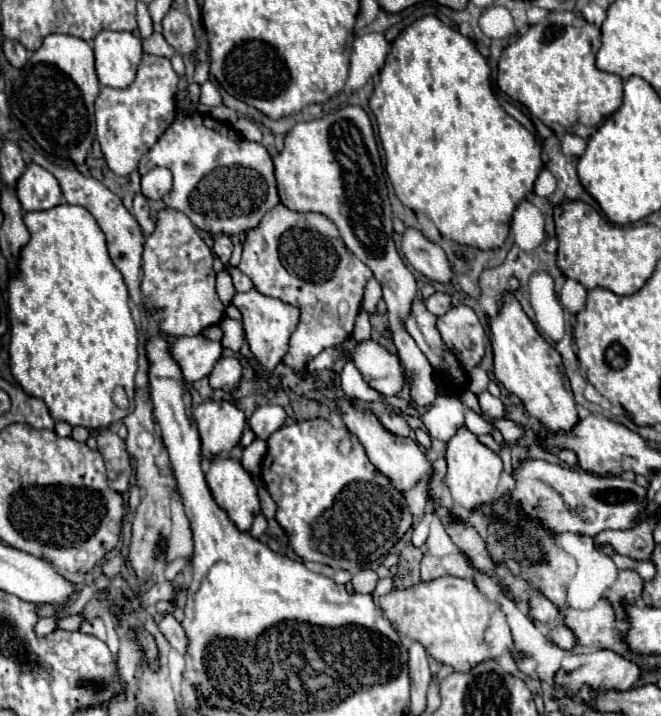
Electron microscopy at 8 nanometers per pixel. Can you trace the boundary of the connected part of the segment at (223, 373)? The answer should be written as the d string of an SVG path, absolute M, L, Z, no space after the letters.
M221 357L217 361L217 367L209 375L209 383L213 389L223 389L223 391L233 391L243 375L243 367L239 359L235 357Z

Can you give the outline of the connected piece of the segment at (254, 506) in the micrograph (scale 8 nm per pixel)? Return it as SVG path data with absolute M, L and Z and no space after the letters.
M217 455L217 457L213 457L213 459L207 461L207 465L205 465L205 477L207 477L209 489L211 489L217 505L227 511L227 515L233 519L233 523L241 531L247 531L251 527L255 515L261 509L259 509L259 493L257 493L257 487L253 483L251 475L243 469L241 461L237 461L233 457L227 457L227 455Z

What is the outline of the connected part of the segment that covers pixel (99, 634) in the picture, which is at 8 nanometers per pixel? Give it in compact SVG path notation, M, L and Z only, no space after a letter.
M95 617L95 619L91 619L91 621L85 621L85 623L79 627L79 631L85 633L85 635L93 635L93 637L105 641L105 627L103 627L103 621L101 621L99 617Z

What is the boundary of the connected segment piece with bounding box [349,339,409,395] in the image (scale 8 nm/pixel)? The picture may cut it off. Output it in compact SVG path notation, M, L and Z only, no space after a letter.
M371 339L359 341L349 357L359 369L361 377L379 395L395 395L403 383L409 383L405 379L405 371L401 371L401 361L397 355L389 353Z

